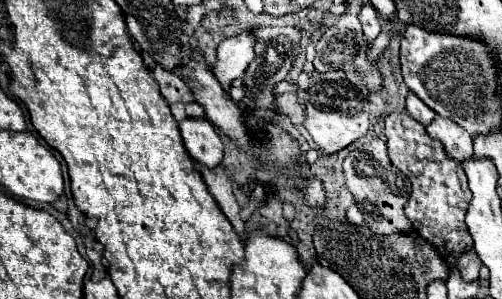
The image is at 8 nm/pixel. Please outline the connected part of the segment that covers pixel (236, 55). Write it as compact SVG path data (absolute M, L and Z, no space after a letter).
M244 30L240 34L230 36L224 42L220 42L218 60L212 68L214 68L214 74L218 76L220 84L226 90L230 90L230 82L234 78L240 78L246 74L250 62L256 56L254 44L256 44L254 30Z

